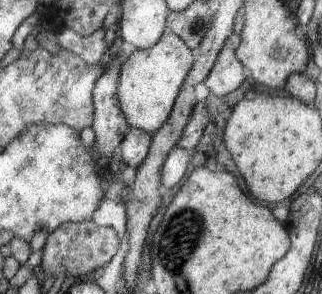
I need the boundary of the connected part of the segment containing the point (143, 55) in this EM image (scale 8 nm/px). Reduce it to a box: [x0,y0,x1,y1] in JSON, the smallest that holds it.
[118,34,196,168]

